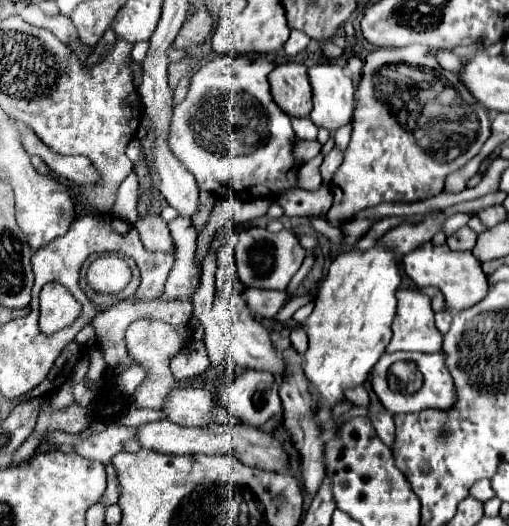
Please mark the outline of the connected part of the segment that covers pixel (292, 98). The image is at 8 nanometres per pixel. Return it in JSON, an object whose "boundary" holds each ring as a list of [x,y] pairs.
{"boundary":[[[285,63],[277,65],[271,75],[271,95],[275,103],[287,111],[289,117],[307,117],[313,109],[309,81],[305,75],[305,65]]]}

